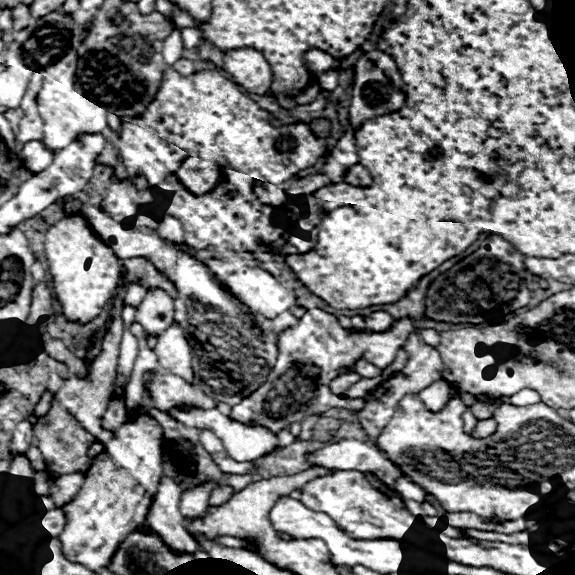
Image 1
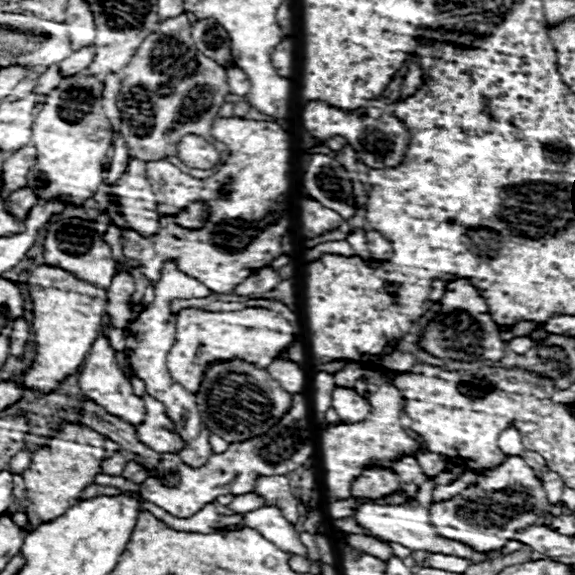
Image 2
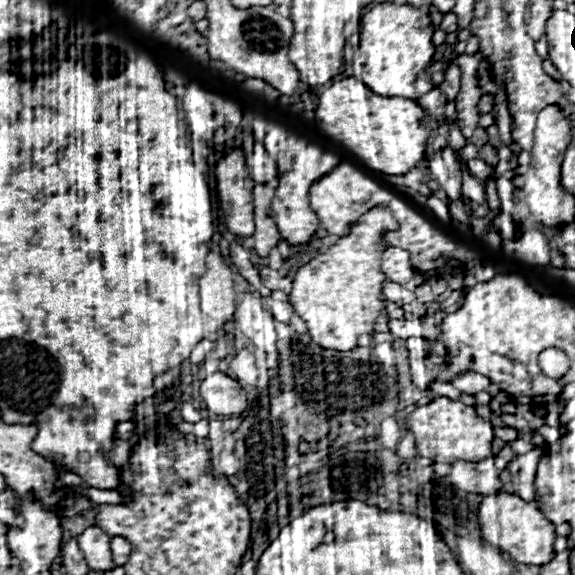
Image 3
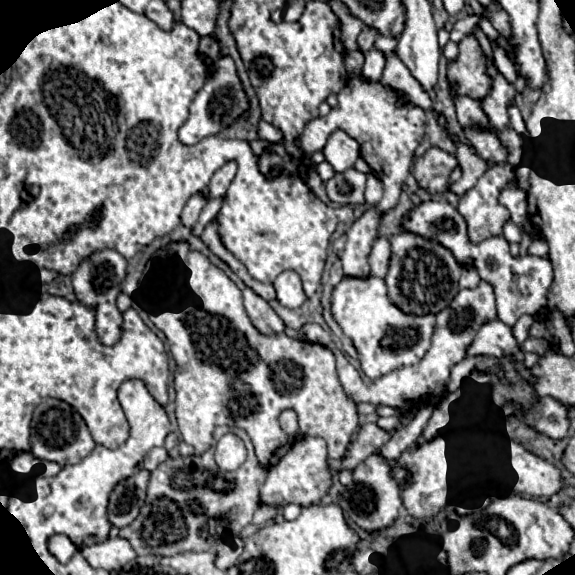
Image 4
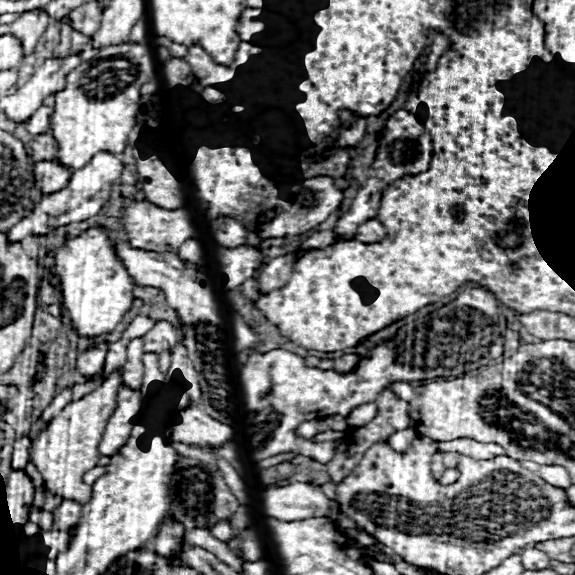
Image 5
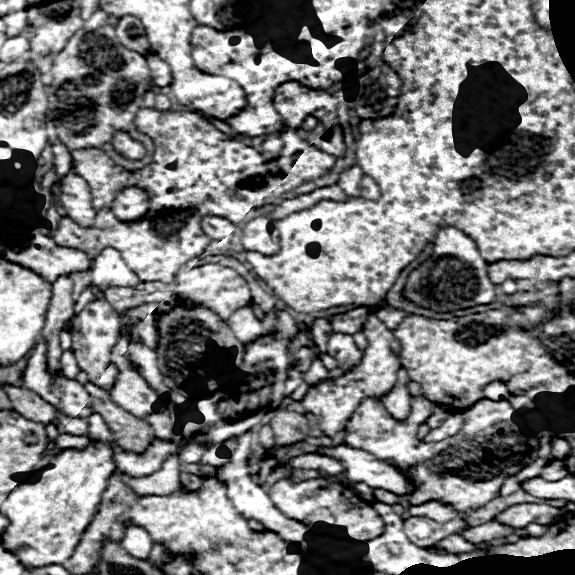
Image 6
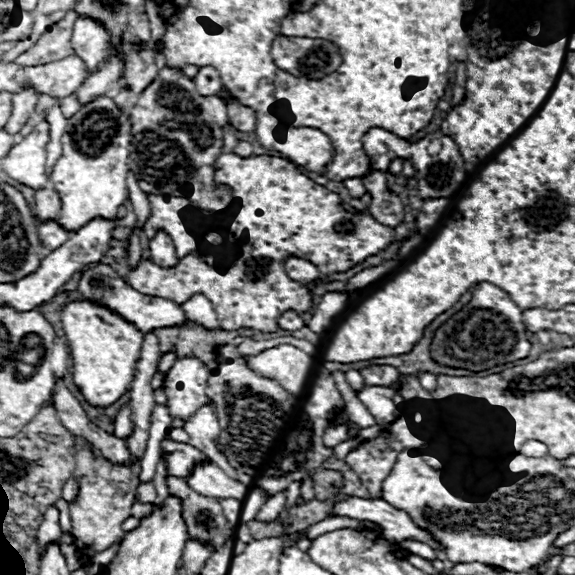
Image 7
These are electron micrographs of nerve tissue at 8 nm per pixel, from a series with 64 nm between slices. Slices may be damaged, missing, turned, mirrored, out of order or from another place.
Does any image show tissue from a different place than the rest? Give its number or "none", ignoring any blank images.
3

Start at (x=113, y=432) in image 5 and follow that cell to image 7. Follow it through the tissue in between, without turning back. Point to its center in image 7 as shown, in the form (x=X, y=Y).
(x=146, y=493)

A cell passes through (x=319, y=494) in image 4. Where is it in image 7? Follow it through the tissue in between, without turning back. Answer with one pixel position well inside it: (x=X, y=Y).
(x=162, y=249)

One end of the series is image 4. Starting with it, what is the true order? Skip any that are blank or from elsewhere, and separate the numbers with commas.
4, 2, 6, 7, 1, 5

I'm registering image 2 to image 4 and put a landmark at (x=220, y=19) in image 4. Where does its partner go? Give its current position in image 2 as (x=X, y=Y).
(x=537, y=373)

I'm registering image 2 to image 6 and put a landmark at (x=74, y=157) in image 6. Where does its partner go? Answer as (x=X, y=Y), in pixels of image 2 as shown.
(x=140, y=164)

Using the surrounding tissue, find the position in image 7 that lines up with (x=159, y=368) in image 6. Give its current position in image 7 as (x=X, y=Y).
(x=226, y=449)

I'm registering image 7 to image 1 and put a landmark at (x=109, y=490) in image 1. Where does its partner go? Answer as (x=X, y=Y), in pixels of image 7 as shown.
(x=141, y=565)

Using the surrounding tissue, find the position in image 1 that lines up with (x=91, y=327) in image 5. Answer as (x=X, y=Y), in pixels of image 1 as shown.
(x=84, y=303)

